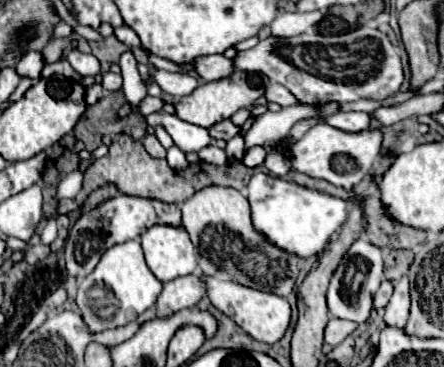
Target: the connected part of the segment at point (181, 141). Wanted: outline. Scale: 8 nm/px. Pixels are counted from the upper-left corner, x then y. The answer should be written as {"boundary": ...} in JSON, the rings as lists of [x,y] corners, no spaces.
{"boundary":[[[161,111],[161,113],[153,113],[153,115],[149,115],[149,117],[153,117],[153,119],[151,119],[151,121],[155,123],[153,127],[163,125],[163,127],[167,129],[167,133],[171,135],[173,143],[175,143],[181,151],[185,151],[185,153],[189,153],[189,151],[199,151],[199,149],[203,149],[203,147],[213,145],[213,141],[215,141],[215,139],[209,135],[207,129],[197,127],[197,125],[191,125],[191,123],[187,123],[187,121],[181,121],[177,115],[169,115],[169,113]]]}

